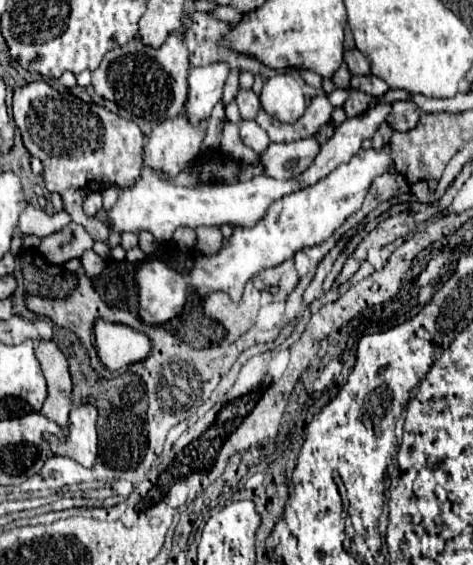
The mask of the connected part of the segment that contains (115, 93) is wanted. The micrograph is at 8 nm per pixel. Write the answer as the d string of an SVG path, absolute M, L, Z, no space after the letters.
M171 33L159 47L147 47L139 39L109 51L101 65L93 71L95 93L117 103L127 113L143 117L151 123L161 123L185 113L189 99L189 51L177 33Z

